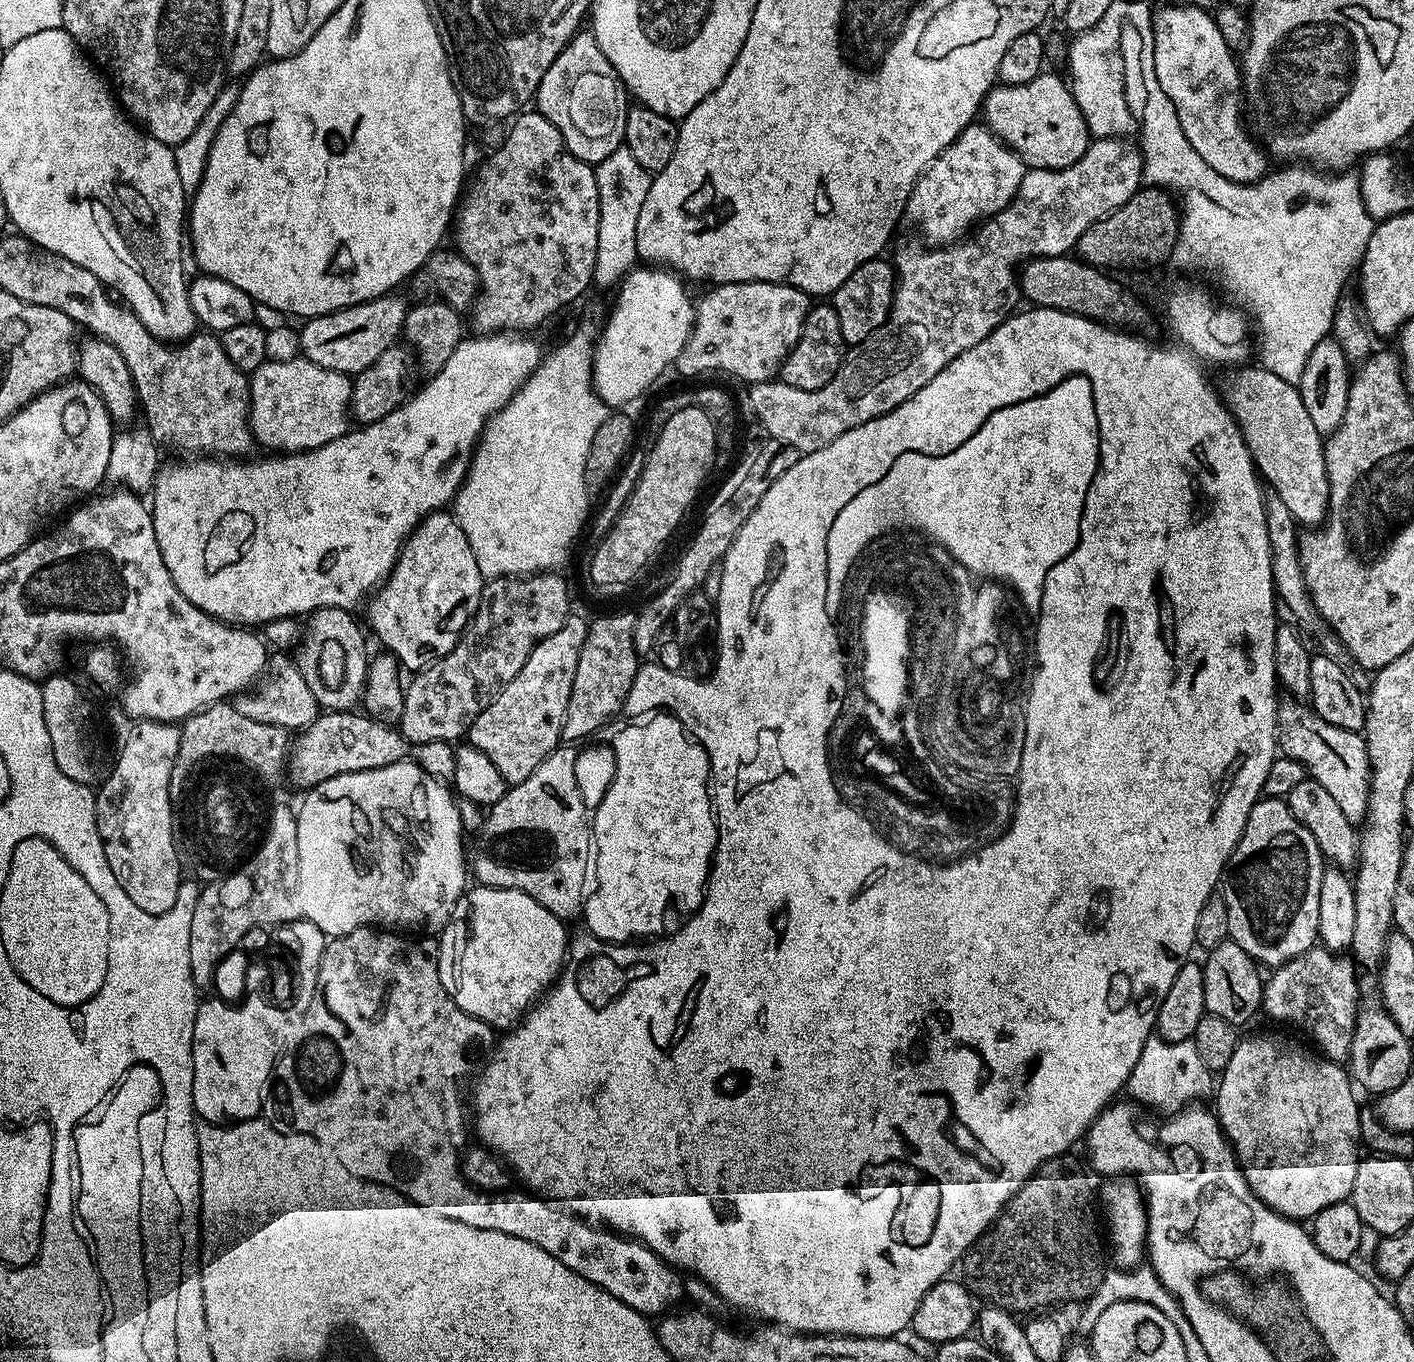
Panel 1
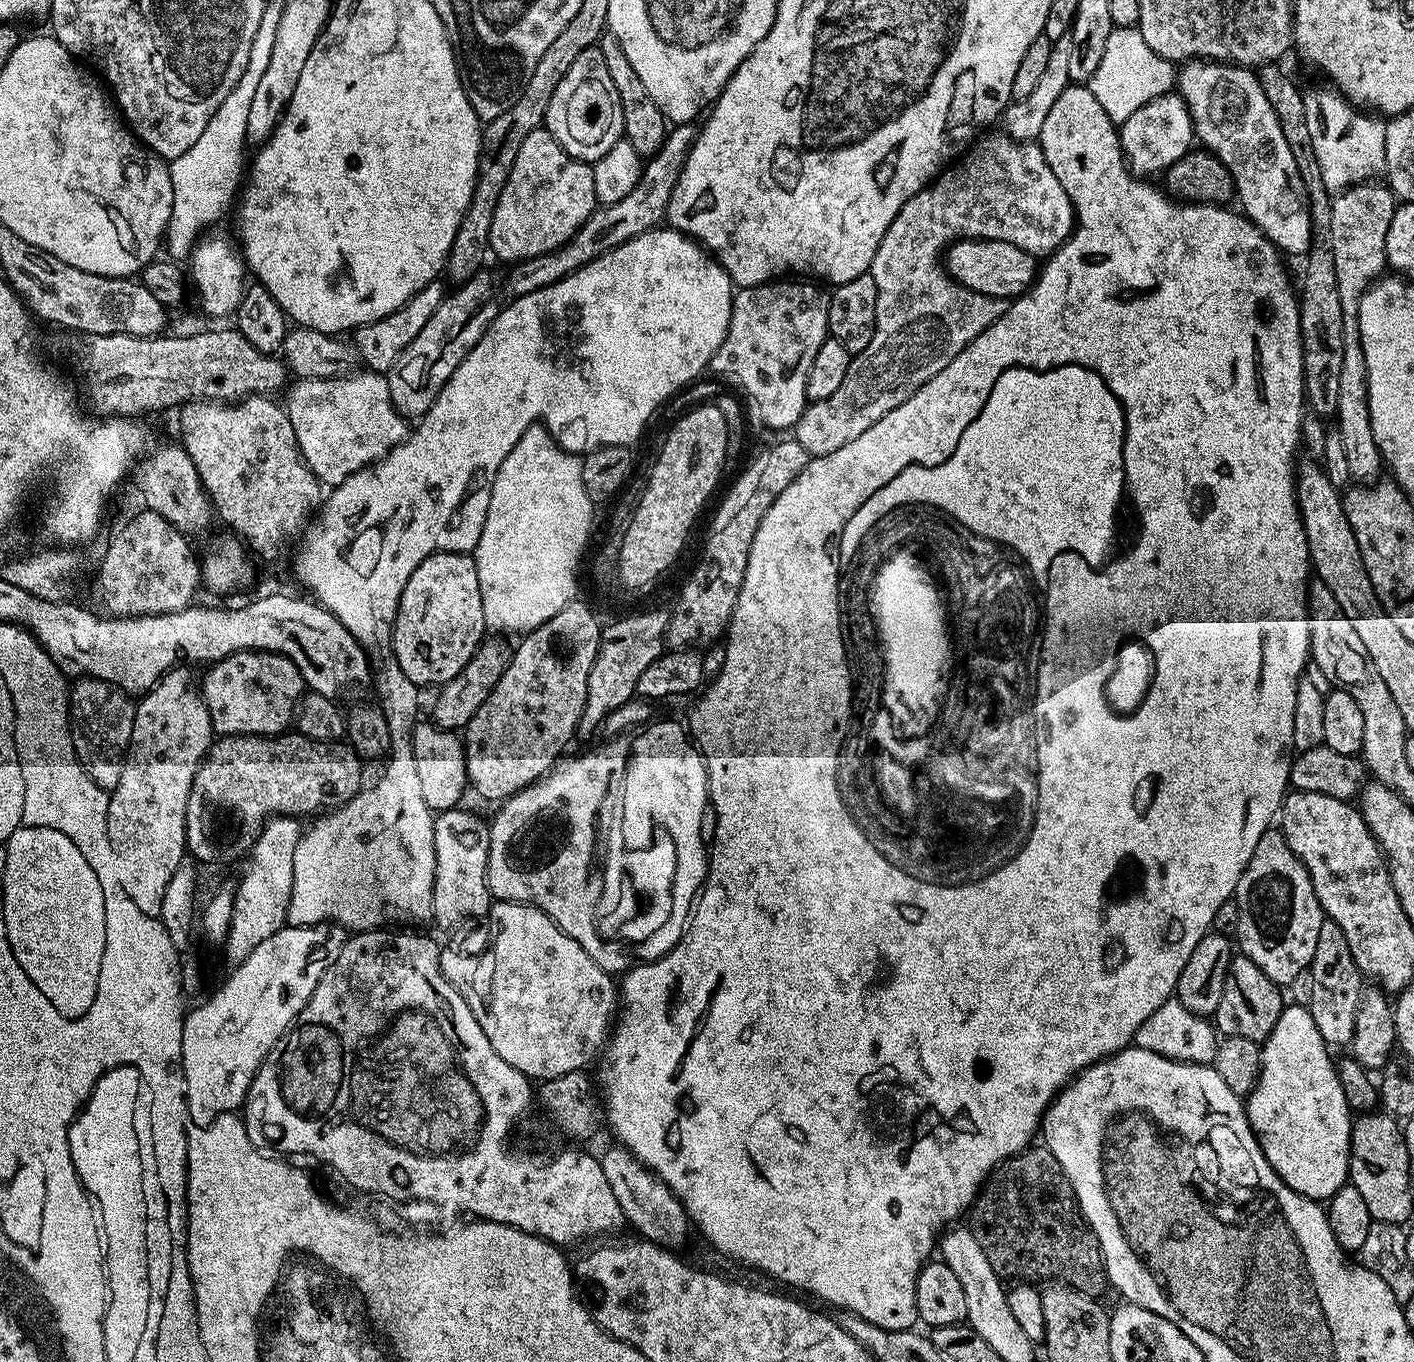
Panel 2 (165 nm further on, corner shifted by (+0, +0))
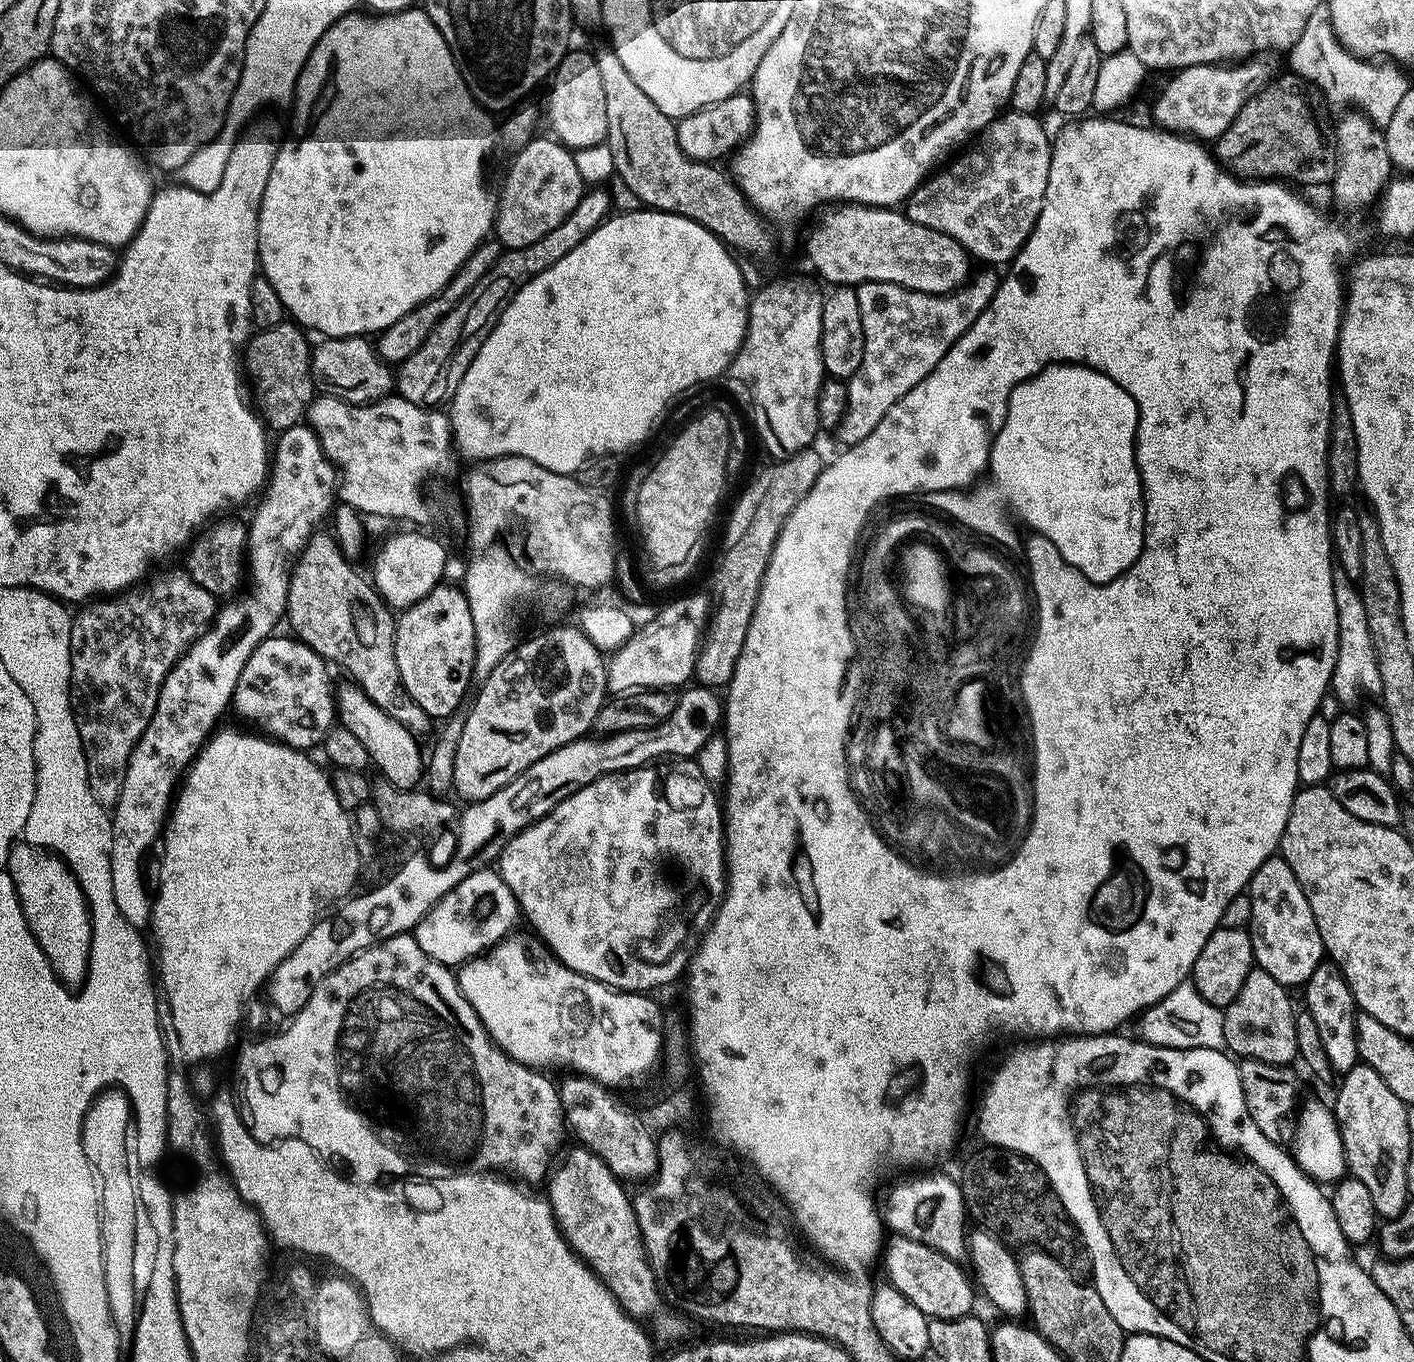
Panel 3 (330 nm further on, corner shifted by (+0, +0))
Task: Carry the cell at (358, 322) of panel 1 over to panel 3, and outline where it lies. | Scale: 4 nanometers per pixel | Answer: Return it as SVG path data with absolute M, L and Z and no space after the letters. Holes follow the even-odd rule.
M489 238L483 244L479 244L474 250L474 254L470 254L470 258L466 258L464 265L456 271L454 278L450 278L450 282L446 282L443 292L422 302L410 314L398 318L398 322L394 322L375 337L376 353L389 366L404 364L406 358L410 358L410 354L414 354L414 350L418 350L418 346L422 346L422 342L426 342L426 338L430 338L434 326L438 326L438 322L442 322L442 318L446 318L446 314L450 314L450 310L454 310L454 306L458 306L458 302L462 302L462 298L466 298L466 294L470 294L470 290L474 290L474 286L478 286L478 282L482 282L482 278L492 269L494 262L498 262L501 251L502 245L495 238Z

